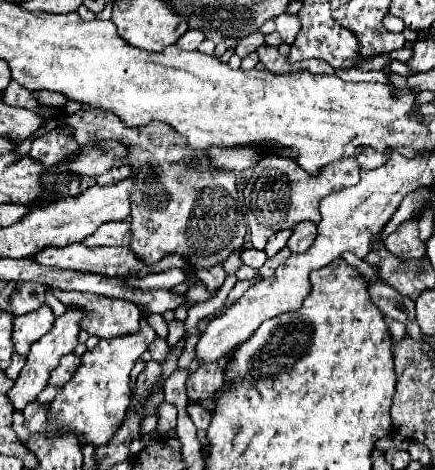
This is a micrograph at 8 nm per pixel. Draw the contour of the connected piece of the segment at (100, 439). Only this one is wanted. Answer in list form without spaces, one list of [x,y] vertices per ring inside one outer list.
[[[144,314],[140,332],[136,332],[136,336],[120,336],[120,340],[100,340],[96,348],[88,350],[82,356],[82,366],[76,370],[74,378],[64,384],[58,396],[50,402],[50,420],[44,432],[50,434],[62,430],[78,430],[84,434],[86,444],[94,444],[96,448],[106,446],[116,428],[122,424],[132,398],[130,372],[154,338],[156,332],[148,324],[148,314]]]

